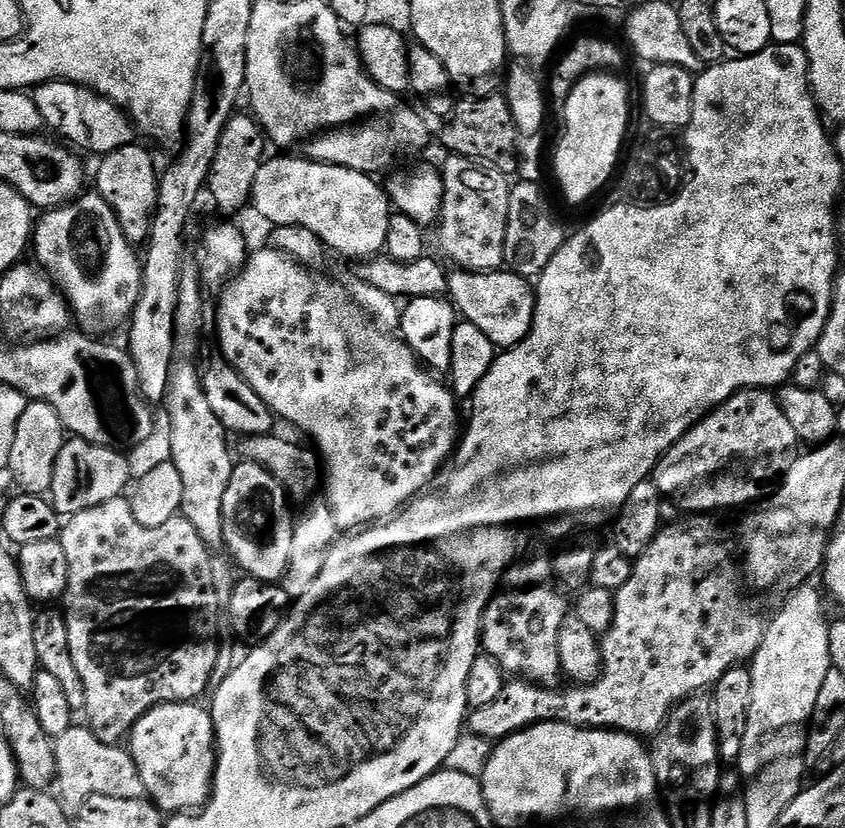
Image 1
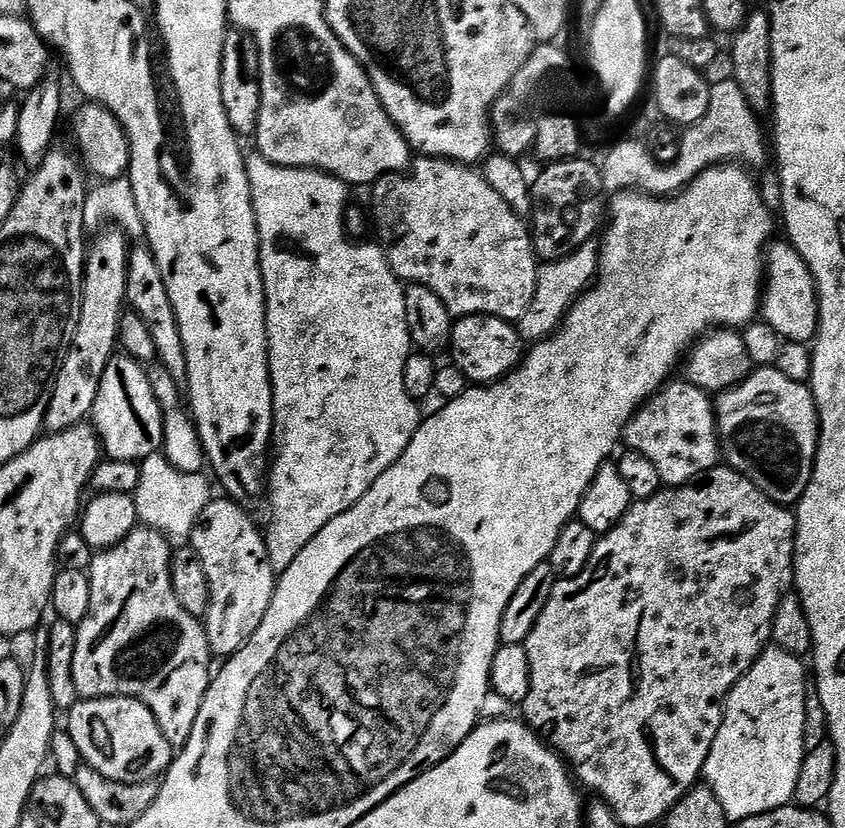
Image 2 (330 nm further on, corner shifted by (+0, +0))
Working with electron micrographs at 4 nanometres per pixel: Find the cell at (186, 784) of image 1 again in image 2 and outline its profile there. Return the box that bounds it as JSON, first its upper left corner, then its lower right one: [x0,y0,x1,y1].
[66,696,174,782]

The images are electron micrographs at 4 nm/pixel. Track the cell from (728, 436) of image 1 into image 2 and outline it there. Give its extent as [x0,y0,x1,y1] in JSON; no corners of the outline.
[622,378,722,488]

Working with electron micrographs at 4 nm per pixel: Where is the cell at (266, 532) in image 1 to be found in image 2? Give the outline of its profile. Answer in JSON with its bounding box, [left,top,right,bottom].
[190,498,278,658]

